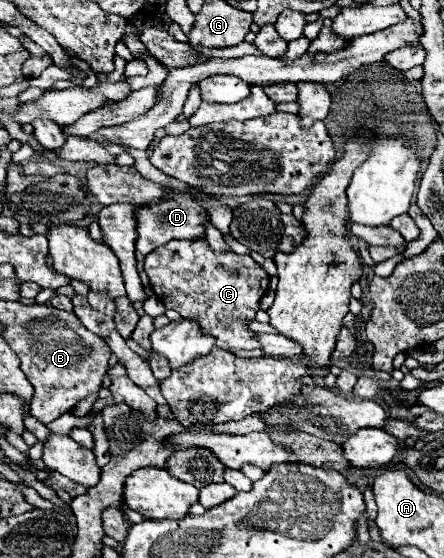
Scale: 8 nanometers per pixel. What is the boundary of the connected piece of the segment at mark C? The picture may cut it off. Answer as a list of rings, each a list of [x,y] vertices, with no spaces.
[[[204,238],[172,240],[144,258],[144,272],[162,304],[176,310],[182,318],[194,320],[204,334],[216,340],[214,346],[222,350],[260,348],[260,344],[252,340],[254,332],[250,332],[244,322],[252,320],[258,312],[260,298],[268,290],[270,276],[248,254],[214,254]]]

